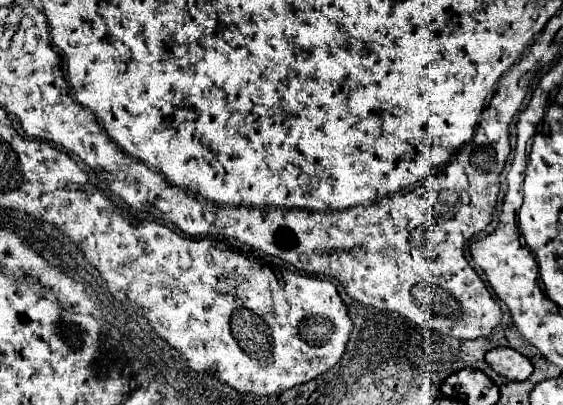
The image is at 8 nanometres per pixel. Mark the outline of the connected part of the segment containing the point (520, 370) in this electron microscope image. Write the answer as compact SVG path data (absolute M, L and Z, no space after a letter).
M492 348L490 352L486 352L486 364L508 380L526 380L532 374L532 364L528 362L528 358L512 348Z

